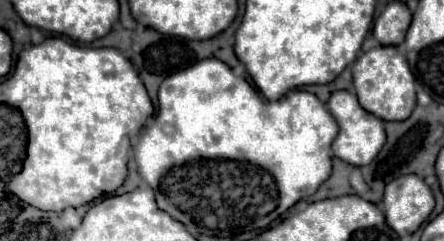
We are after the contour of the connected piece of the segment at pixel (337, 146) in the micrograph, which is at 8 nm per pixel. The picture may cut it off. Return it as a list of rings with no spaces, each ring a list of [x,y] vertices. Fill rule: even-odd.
[[[335,91],[327,101],[327,109],[339,123],[339,135],[331,147],[333,155],[351,165],[369,165],[385,145],[385,123],[373,113],[367,113],[357,103],[357,95],[351,91]]]

